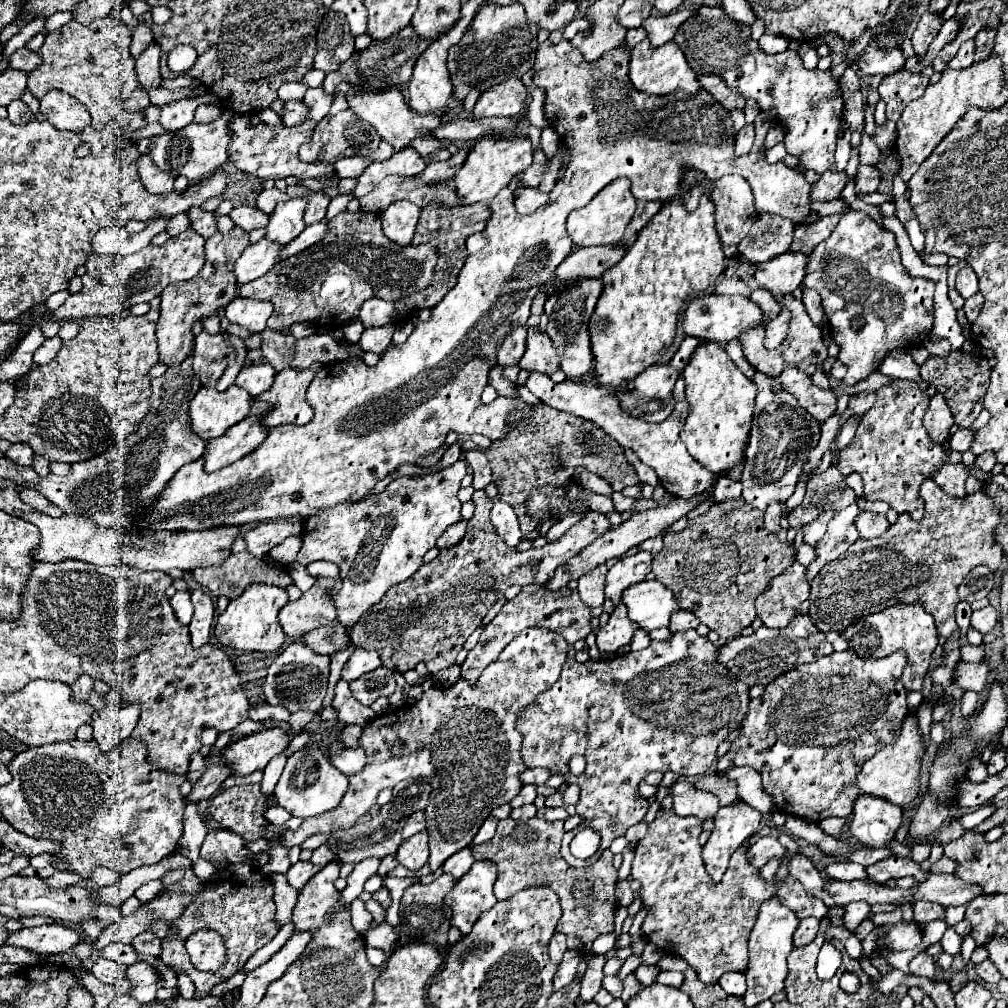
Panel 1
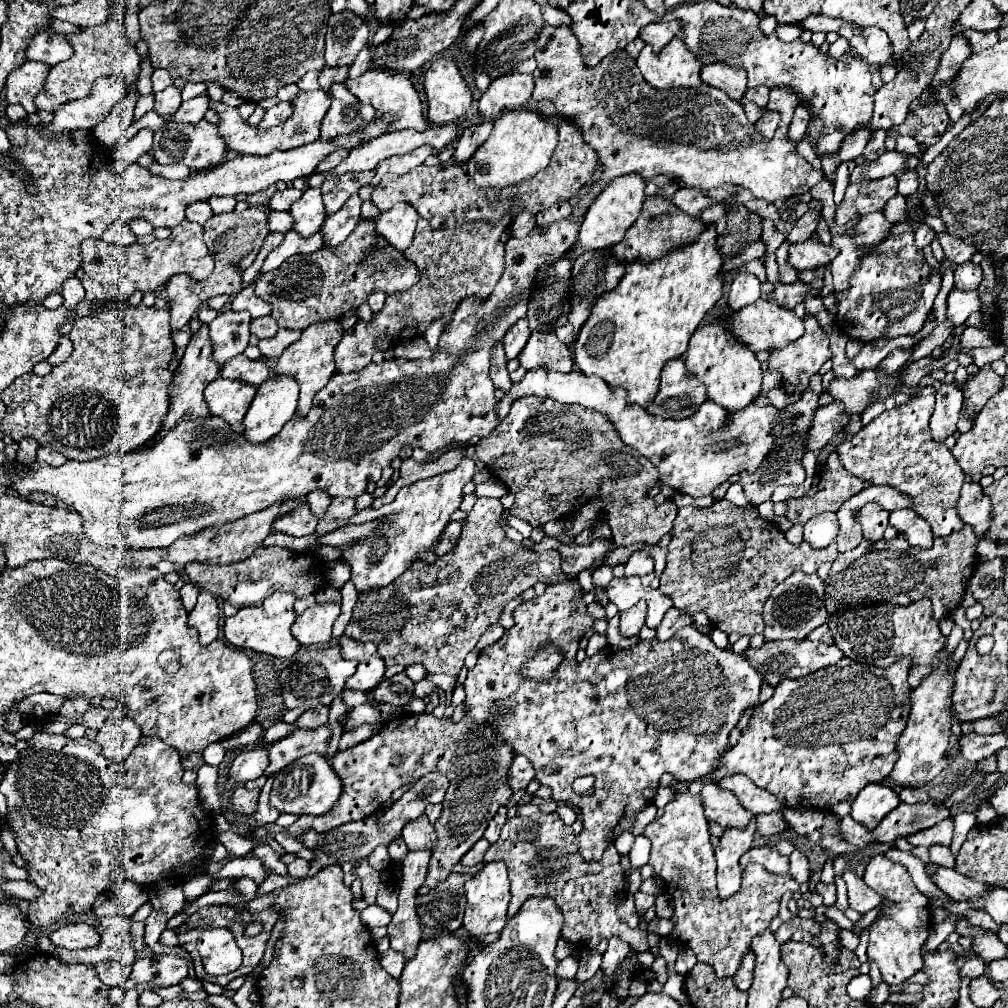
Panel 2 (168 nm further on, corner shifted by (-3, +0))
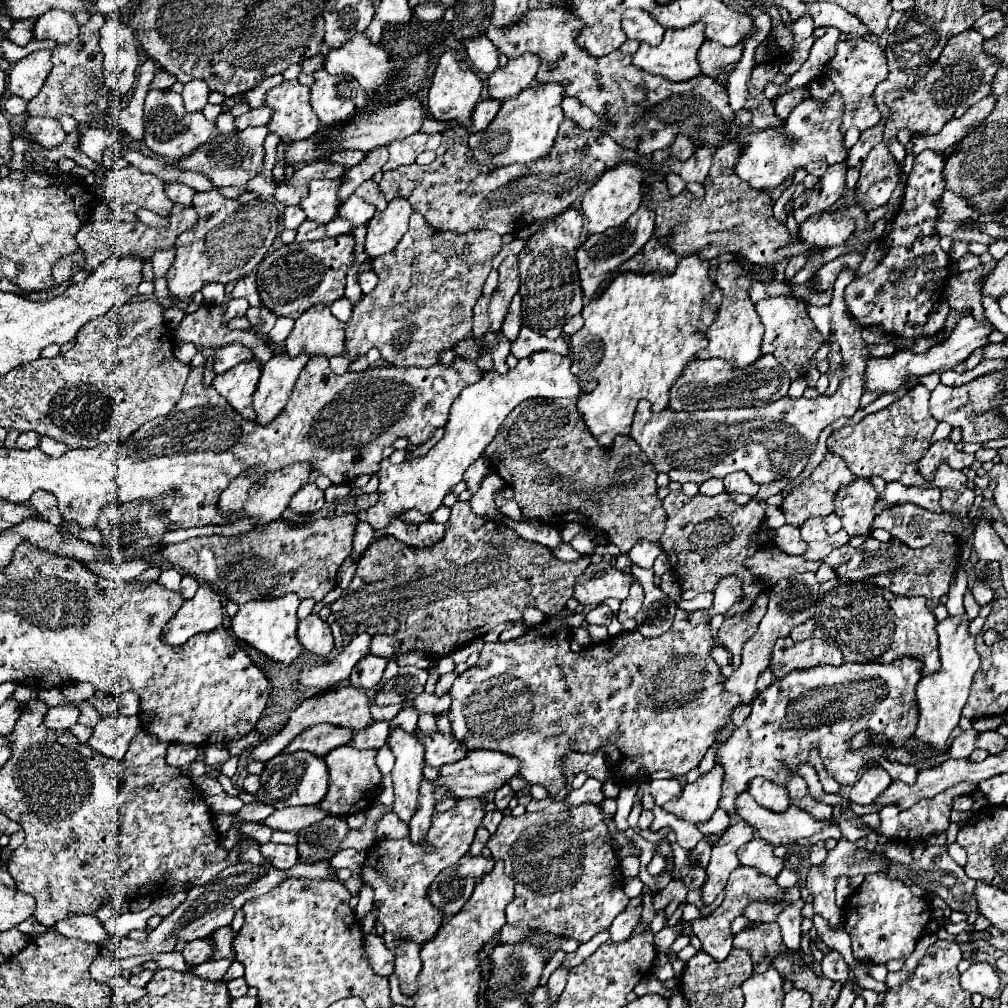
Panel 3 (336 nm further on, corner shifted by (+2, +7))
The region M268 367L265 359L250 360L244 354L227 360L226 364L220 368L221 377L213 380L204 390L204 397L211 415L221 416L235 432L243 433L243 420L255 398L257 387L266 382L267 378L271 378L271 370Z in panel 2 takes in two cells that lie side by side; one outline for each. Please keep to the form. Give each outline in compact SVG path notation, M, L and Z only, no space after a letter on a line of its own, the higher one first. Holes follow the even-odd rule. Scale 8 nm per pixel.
M244 354L234 356L221 366L221 378L230 380L242 380L243 382L260 387L267 378L271 378L271 370L265 359L250 360Z
M218 377L206 386L204 397L211 415L221 416L235 432L243 433L243 420L256 391L253 384Z

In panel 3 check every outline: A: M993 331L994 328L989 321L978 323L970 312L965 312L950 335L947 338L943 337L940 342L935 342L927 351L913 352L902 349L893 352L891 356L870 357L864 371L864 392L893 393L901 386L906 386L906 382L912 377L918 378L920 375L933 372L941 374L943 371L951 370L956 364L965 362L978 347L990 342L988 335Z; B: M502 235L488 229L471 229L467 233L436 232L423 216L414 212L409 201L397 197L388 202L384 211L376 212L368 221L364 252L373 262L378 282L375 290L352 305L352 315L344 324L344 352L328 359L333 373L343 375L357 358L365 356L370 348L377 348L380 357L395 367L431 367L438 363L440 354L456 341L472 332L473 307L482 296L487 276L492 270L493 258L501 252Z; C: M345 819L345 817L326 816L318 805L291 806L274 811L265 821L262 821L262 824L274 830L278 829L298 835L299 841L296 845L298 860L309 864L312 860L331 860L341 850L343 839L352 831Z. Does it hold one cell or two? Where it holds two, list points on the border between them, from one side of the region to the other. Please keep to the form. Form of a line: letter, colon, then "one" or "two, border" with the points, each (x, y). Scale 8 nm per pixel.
A: one
B: two, border (414, 212), (409, 217), (407, 230), (396, 245), (372, 260)
C: two, border (326, 816), (308, 825), (297, 834)

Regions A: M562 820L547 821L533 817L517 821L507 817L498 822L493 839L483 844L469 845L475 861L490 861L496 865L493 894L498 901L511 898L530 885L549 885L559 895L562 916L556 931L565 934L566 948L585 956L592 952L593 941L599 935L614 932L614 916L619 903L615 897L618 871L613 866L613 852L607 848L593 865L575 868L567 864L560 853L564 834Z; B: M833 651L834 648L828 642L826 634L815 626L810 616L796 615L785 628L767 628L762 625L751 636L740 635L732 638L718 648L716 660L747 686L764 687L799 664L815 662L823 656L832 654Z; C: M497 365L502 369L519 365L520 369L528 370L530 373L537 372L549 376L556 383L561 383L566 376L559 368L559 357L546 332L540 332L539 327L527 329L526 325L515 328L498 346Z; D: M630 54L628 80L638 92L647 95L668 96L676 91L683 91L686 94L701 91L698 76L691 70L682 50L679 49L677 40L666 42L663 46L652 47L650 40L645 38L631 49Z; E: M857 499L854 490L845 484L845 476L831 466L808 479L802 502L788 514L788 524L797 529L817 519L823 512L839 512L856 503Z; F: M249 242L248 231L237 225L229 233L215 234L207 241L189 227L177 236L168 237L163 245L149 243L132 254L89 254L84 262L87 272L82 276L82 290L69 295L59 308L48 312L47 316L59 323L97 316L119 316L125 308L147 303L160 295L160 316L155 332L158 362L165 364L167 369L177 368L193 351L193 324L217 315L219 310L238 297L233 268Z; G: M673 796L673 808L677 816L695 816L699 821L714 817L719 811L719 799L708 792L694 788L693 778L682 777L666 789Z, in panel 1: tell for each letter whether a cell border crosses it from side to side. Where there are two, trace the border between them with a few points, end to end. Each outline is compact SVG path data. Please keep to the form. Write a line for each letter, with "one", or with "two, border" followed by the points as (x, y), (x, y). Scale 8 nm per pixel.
A: one
B: one
C: two, border (527, 329), (525, 349), (518, 361), (519, 364)
D: one
E: one
F: two, border (206, 241), (203, 246), (203, 263), (200, 270), (189, 279), (171, 283), (160, 294)
G: one

